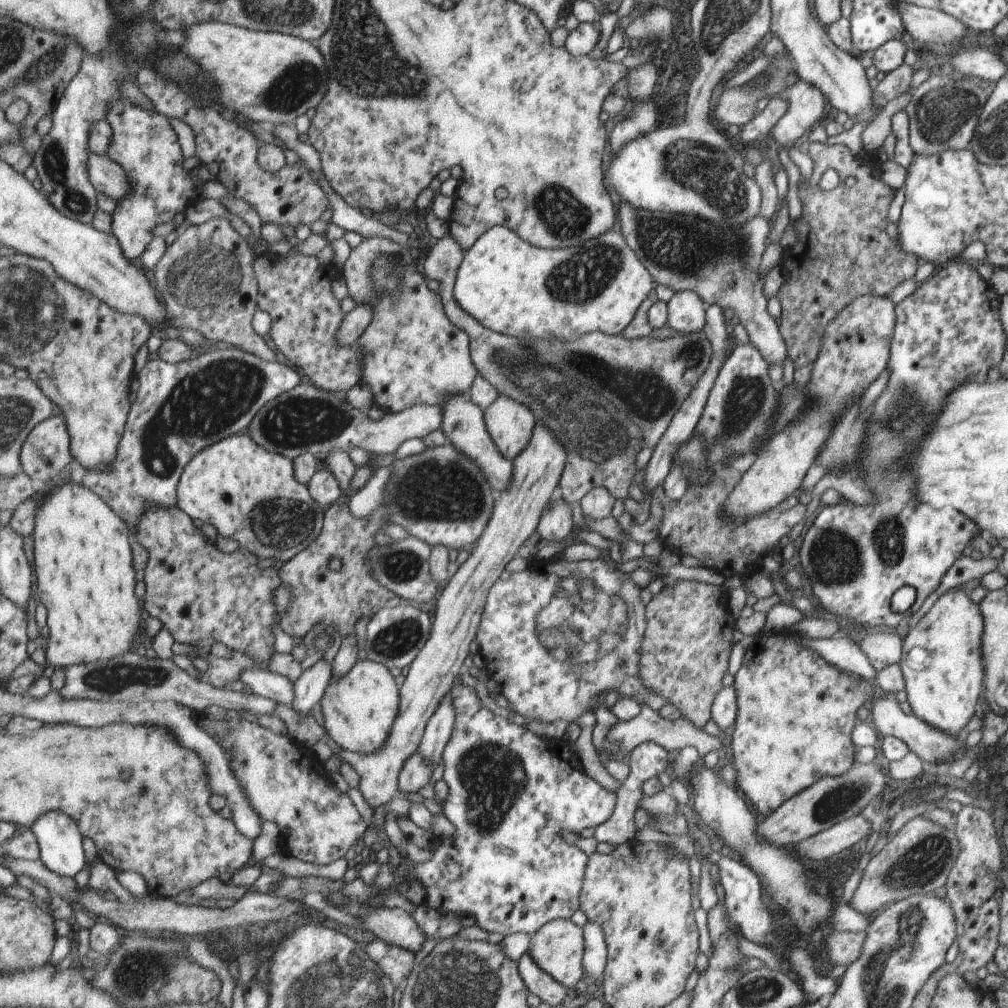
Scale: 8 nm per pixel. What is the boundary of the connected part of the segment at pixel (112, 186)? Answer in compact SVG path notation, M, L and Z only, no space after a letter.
M88 154L88 171L91 182L99 193L111 195L117 202L130 193L130 180L124 168L105 155Z

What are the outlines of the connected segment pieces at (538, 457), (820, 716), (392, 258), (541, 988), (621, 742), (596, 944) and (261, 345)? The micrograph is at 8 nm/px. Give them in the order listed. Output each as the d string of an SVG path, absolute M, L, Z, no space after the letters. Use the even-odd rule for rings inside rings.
M536 422L530 442L512 460L512 473L508 485L496 496L493 512L491 512L490 518L478 538L478 544L469 551L469 556L465 559L465 562L462 562L456 572L445 582L442 593L439 594L438 601L433 607L434 626L429 638L426 644L422 646L422 650L415 661L404 671L405 679L401 684L401 704L397 717L394 718L394 724L390 728L389 737L378 749L369 754L359 754L347 749L342 749L339 752L340 760L346 761L358 774L358 790L373 809L391 800L393 792L397 789L399 769L407 760L407 757L417 750L426 722L434 713L434 710L437 709L441 698L449 692L453 678L463 670L462 662L468 655L469 642L473 640L477 633L482 610L485 608L487 593L490 592L494 582L498 580L499 574L504 571L505 564L513 558L517 548L527 540L527 536L535 530L535 526L538 526L537 520L540 520L542 510L556 493L558 478L566 464L564 448L556 440L549 427L546 429L541 423Z
M789 628L779 631L757 631L754 634L753 641L746 646L743 654L741 665L735 674L730 678L730 682L735 691L737 691L738 718L731 734L730 749L733 757L732 766L737 772L735 790L740 790L743 796L751 802L759 814L768 817L775 812L779 805L795 796L797 793L803 792L814 784L818 778L823 776L837 776L846 772L851 765L854 764L854 746L850 739L850 732L855 724L855 710L857 710L857 700L853 696L851 690L873 690L873 686L869 686L869 680L856 679L853 675L844 673L838 668L833 668L821 655L817 654L809 647L803 646L799 638L802 636L789 632Z
M383 237L370 238L363 239L350 250L340 273L346 280L347 294L354 303L370 302L374 310L372 321L362 330L355 345L359 345L364 352L361 381L370 388L374 404L387 413L398 413L415 405L439 405L447 395L466 394L477 376L476 368L469 360L470 344L467 344L466 331L456 327L446 317L440 296L429 291L428 278L423 273L419 274L419 263L422 260L412 249L412 243L399 247Z
M527 951L518 958L518 973L526 985L526 989L540 998L541 1003L560 1004L570 992L540 969Z
M640 703L640 711L637 716L629 721L620 721L610 728L605 733L606 739L614 744L617 744L620 748L618 756L629 754L633 748L642 742L652 742L658 744L661 748L664 748L667 752L675 752L675 750L681 750L683 747L693 747L700 754L701 758L707 754L707 752L720 752L723 746L719 742L718 736L711 736L703 731L703 729L697 728L690 720L679 718L674 721L668 721L661 718L658 715L658 711L653 711L650 707Z
M587 921L583 924L583 938L585 939L584 969L589 980L599 982L606 963L606 946L601 927L597 923Z
M215 219L200 225L191 224L166 251L153 268L156 289L160 298L166 302L168 321L174 331L181 328L196 330L218 346L228 345L254 354L267 362L277 360L277 349L269 338L261 337L253 326L253 319L258 309L260 286L254 269L255 250L247 246L244 236L236 231L229 219Z

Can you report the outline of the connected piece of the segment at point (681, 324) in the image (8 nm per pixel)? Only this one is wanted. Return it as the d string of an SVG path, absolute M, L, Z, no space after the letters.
M679 291L666 302L669 309L667 324L677 332L703 330L703 302L695 291Z

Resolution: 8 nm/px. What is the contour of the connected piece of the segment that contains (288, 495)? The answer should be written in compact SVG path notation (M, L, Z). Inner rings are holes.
M246 432L210 446L187 465L178 484L178 506L192 519L212 524L218 535L235 539L241 548L252 552L259 560L274 558L285 563L319 538L327 511L311 496L309 486L298 481L293 459L265 450Z

